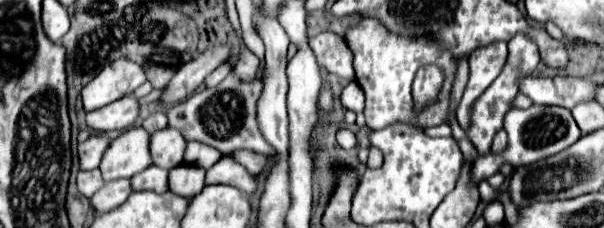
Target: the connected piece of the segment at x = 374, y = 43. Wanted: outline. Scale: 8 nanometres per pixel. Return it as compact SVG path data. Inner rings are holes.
M366 17L358 25L346 31L346 43L354 53L356 83L364 91L364 97L366 97L364 115L366 115L366 125L372 131L384 129L392 123L420 123L422 127L434 127L446 121L450 87L452 87L458 65L444 47L428 39L406 39L406 37L394 35L380 21L366 19ZM422 65L440 67L444 71L444 83L442 83L440 95L436 97L436 103L430 103L428 107L424 107L424 111L416 113L416 105L412 99L412 81L418 67Z

